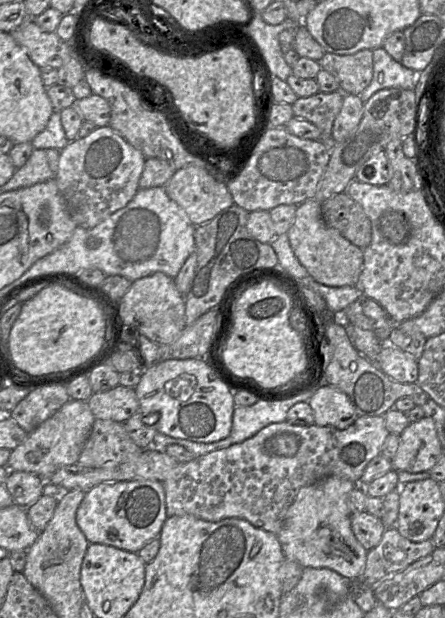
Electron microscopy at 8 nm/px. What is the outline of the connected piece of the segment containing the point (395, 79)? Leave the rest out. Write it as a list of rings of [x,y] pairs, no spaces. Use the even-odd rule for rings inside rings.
[[[382,47],[373,49],[373,77],[371,83],[360,94],[363,103],[377,91],[386,88],[414,90],[419,73],[395,61]]]

